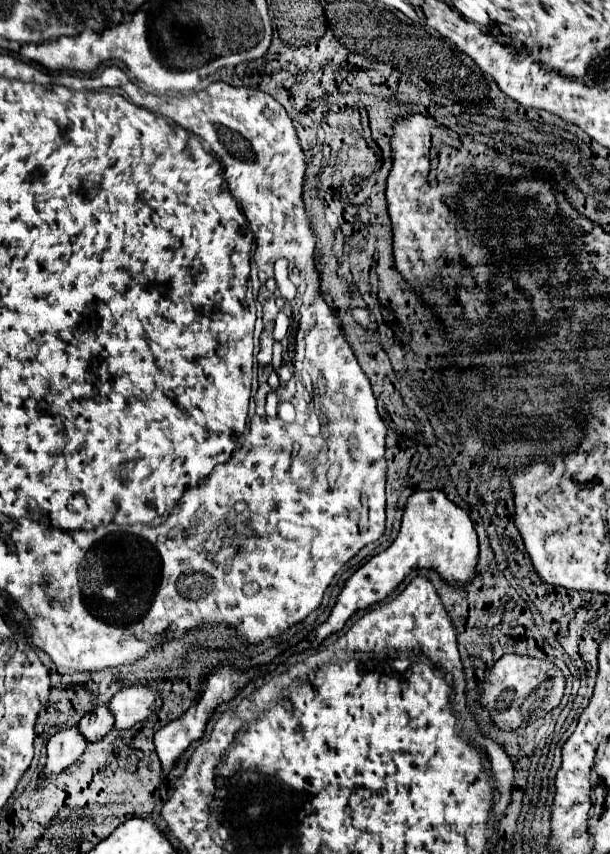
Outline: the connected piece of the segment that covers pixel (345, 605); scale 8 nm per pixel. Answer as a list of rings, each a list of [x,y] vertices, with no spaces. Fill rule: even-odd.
[[[434,489],[412,493],[406,503],[402,527],[396,541],[386,551],[374,555],[344,583],[328,621],[316,629],[314,645],[320,645],[332,633],[338,633],[354,613],[384,601],[412,569],[434,569],[446,583],[464,587],[464,583],[476,573],[476,563],[478,537],[468,513],[454,505],[442,491]]]

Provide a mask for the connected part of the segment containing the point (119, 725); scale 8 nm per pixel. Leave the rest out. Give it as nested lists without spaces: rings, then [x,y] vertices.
[[[144,685],[122,687],[108,705],[110,713],[114,715],[114,729],[130,729],[136,723],[158,713],[160,707],[160,695]]]

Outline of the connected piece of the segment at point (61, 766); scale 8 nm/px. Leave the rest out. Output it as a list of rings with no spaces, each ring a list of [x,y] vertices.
[[[70,727],[50,737],[46,747],[48,747],[48,759],[44,767],[44,779],[48,779],[50,775],[58,775],[72,763],[76,763],[86,749],[86,741],[80,735],[78,727]]]

